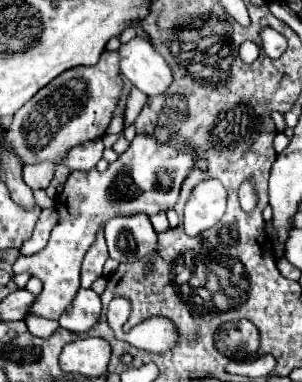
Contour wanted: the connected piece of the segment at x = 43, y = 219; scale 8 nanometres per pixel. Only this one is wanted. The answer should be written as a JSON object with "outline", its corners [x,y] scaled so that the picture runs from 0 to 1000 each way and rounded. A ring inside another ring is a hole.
{"outline":[[[179,545],[166,550],[139,550],[132,576],[113,597],[113,613],[99,628],[86,628],[86,639],[73,644],[73,665],[113,665],[126,654],[139,654],[159,634],[159,618],[172,607],[172,597],[192,586],[192,555]]]}

